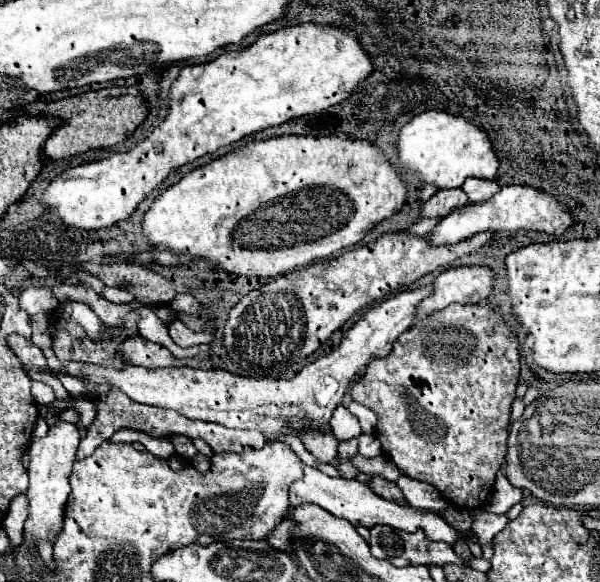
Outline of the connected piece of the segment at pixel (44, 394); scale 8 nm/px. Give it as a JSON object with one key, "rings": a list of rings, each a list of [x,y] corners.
{"rings":[[[33,383],[33,389],[31,389],[31,393],[33,393],[33,397],[35,397],[35,401],[39,403],[39,405],[47,405],[47,403],[51,403],[53,399],[55,399],[55,393],[53,393],[53,389],[51,387],[47,387],[45,383]]]}

